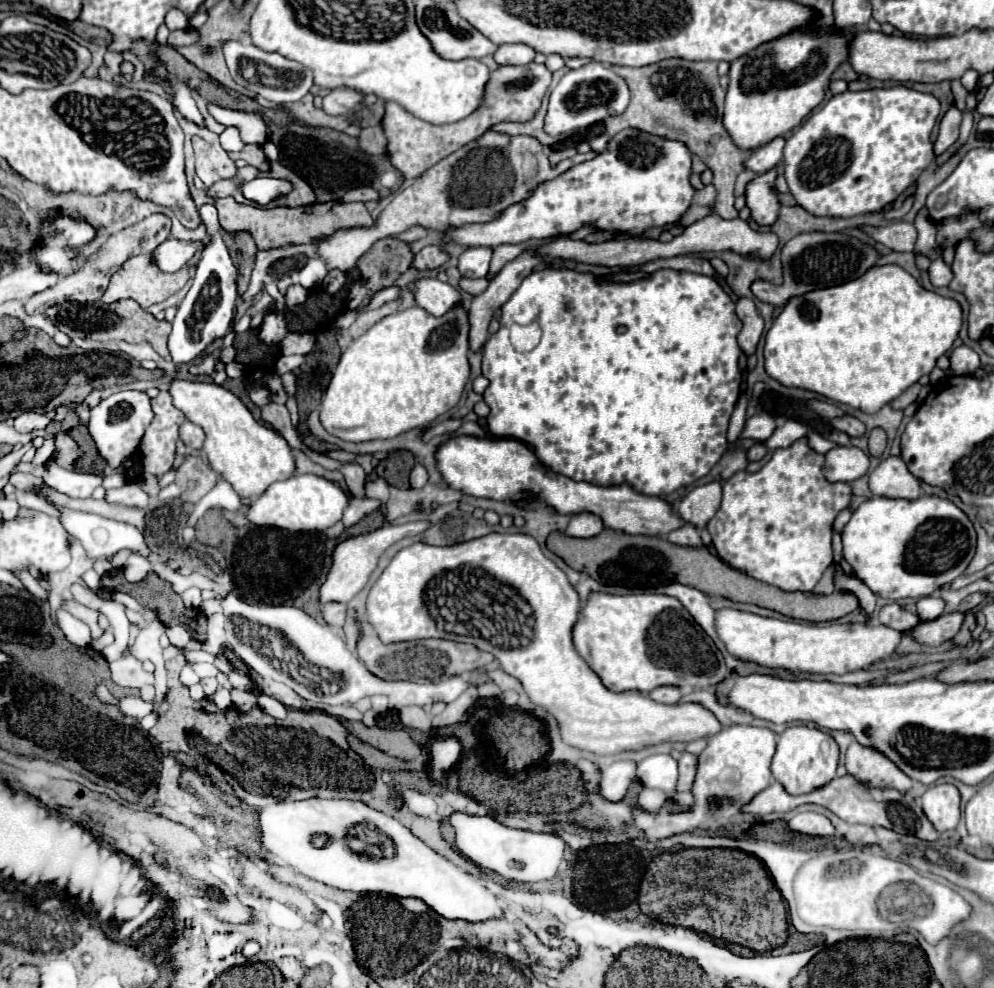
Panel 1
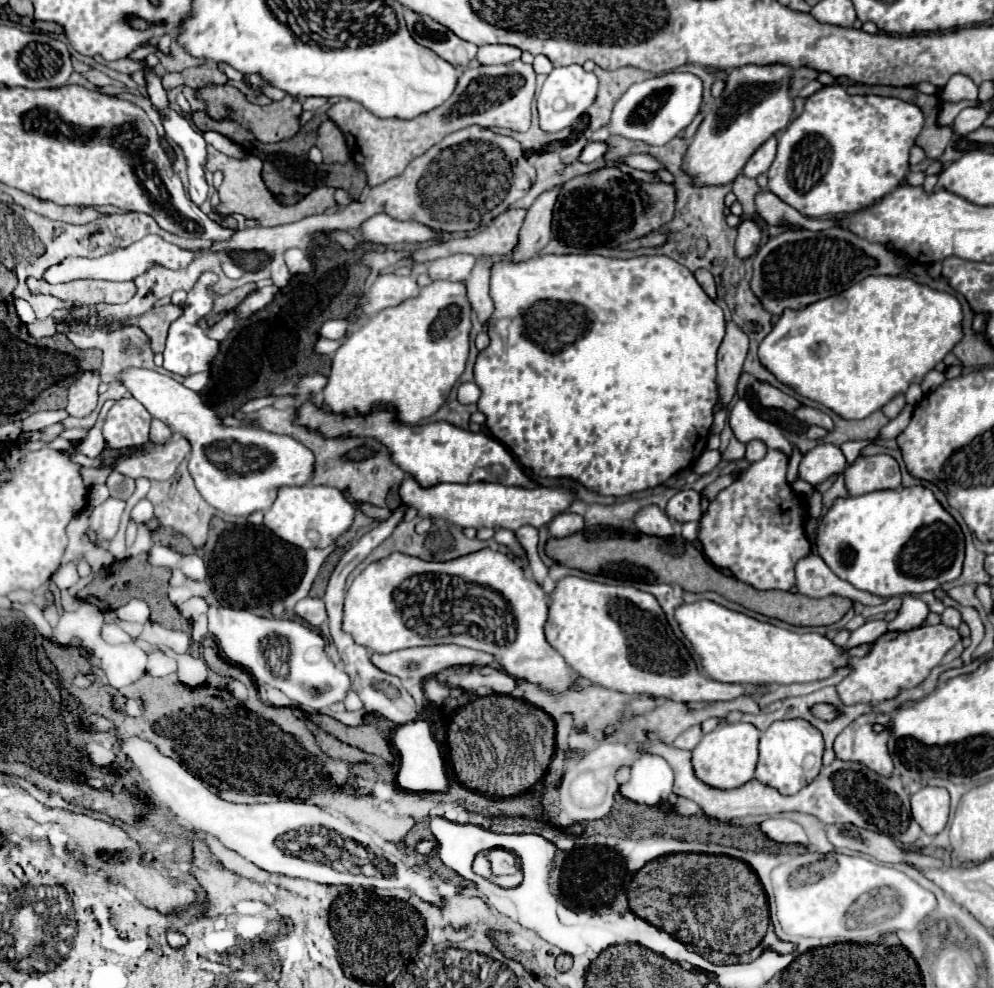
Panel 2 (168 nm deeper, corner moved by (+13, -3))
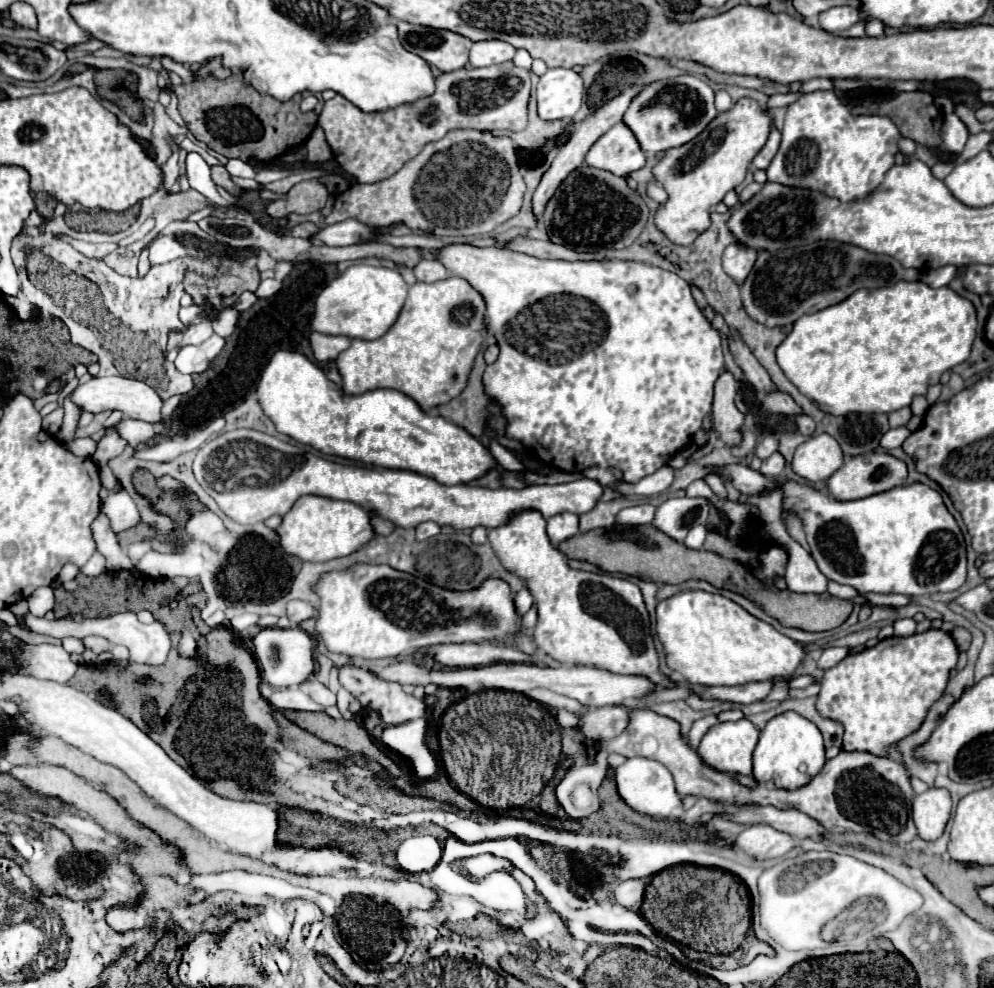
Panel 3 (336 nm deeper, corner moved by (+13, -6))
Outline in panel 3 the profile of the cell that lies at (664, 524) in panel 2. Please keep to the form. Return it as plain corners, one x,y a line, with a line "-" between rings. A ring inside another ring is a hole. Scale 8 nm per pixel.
650,503
626,507
616,515
616,523
620,523
620,525
648,525
654,519
654,511
656,511
656,507

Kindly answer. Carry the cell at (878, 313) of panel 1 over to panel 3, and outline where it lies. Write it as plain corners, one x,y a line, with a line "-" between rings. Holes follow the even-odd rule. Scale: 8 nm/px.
900,281
892,287
882,287
882,289
874,289
874,291
866,291
860,289
854,295
850,295
850,299
834,305
834,307
826,307
818,313
812,315
802,315
796,323
792,333
786,337
786,341
778,347
776,355
778,355
778,365
782,367
784,375
798,387
798,391
802,395
806,395
810,401
814,401
822,411
830,413
830,415
848,415
848,413
892,413
896,409
902,409
906,405
912,403
912,399
916,395
926,395
930,385
936,385
942,377
944,371
950,371
952,367
964,363
970,355
972,349
972,341
976,337
976,307
972,301
968,301
966,297
958,295
954,289
950,287
940,287
940,289
932,289
930,285
922,283
922,281

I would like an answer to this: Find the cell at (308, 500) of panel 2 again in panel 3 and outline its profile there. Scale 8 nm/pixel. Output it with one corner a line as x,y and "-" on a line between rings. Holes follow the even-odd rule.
304,495
298,499
298,503
294,503
294,507
282,517
282,525
276,529
276,533
280,535
280,545
286,553
310,563
322,563
352,555
376,535
366,509
350,501
322,499
316,495

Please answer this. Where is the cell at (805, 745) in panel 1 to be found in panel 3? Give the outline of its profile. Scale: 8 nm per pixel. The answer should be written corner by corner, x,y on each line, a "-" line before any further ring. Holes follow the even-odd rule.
794,711
776,715
760,731
760,741
754,749
754,779
758,783
774,783
780,789
798,789
810,783
826,763
822,733
814,723

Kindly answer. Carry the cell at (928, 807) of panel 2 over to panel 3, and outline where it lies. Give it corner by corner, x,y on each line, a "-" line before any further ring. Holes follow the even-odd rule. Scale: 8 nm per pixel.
930,787
912,801
912,819
916,823
918,835
924,841
936,841
950,819
950,793
946,789

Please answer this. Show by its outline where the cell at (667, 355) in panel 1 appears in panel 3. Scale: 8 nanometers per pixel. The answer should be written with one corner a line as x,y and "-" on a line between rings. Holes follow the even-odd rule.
452,243
442,247
436,253
436,259
456,277
466,279
482,297
486,299
486,317
488,325
498,341
500,355
498,359
486,367
484,373
484,385
486,393
496,399
504,415
510,423
506,435
508,439
522,441
528,449
534,449
536,455
562,471
580,473
582,469
590,465
598,465
602,469
616,467
624,473
624,481
636,483
646,475
652,475
656,469
662,467
662,459
666,455
676,455
682,451
692,435
702,427
702,419
712,411
712,393
714,383
724,371
724,355
720,345
718,331
712,329
712,325
706,321
702,311
696,307
690,285
674,275
672,271
648,265
648,263
636,263
636,261
556,261
556,259
536,259
518,251
508,251
508,247
474,247
466,243

